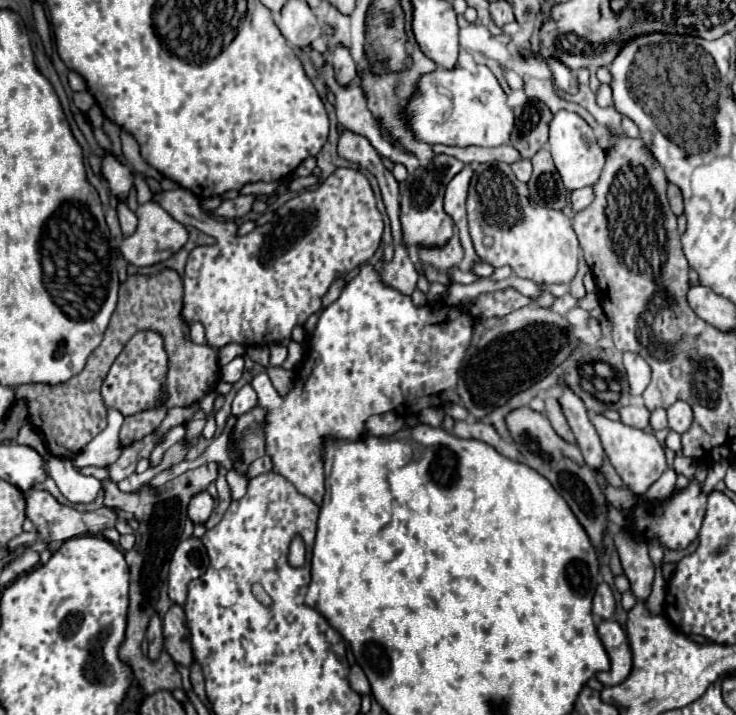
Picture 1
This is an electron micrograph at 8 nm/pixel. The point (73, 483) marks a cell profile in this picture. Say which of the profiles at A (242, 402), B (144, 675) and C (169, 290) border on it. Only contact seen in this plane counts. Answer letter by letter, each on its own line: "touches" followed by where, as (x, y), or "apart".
A: apart
B: touches (95, 478)
C: touches (61, 456)

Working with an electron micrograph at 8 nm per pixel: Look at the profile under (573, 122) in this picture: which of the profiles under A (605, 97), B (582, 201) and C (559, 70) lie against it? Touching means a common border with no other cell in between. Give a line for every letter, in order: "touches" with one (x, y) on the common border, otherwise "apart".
A: apart
B: touches (580, 188)
C: apart

